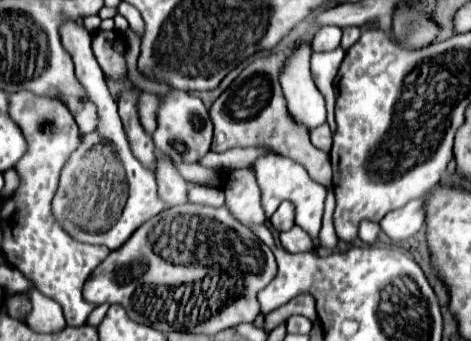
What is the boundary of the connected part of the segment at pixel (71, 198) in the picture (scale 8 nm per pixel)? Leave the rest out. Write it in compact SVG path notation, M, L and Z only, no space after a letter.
M64 21L60 25L60 41L74 61L78 81L98 107L100 125L96 133L84 135L82 145L66 163L60 175L58 193L52 201L52 213L64 231L68 231L68 235L74 239L92 245L106 245L110 251L114 251L122 247L140 225L164 211L164 203L160 203L156 193L154 173L140 165L128 147L116 101L112 99L104 73L92 55L90 39L92 35L74 21Z

